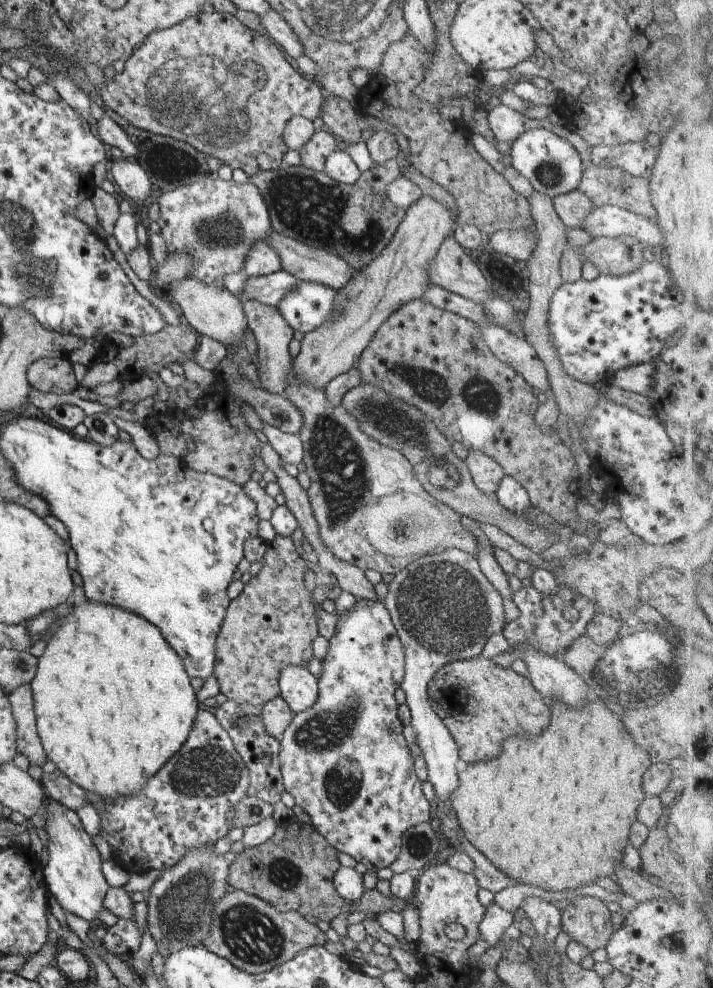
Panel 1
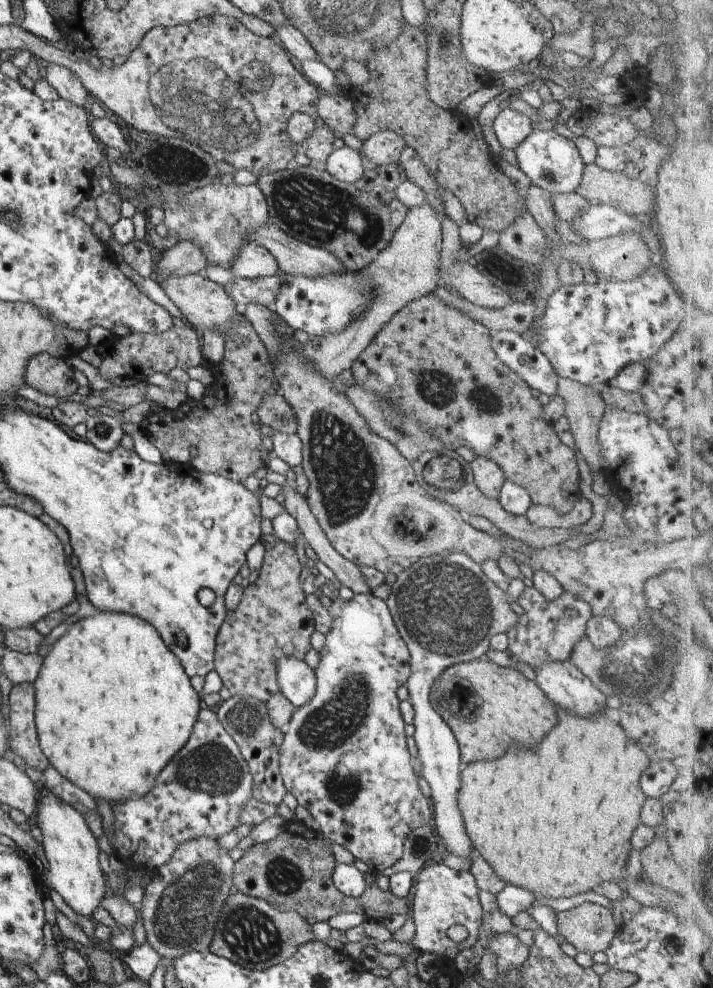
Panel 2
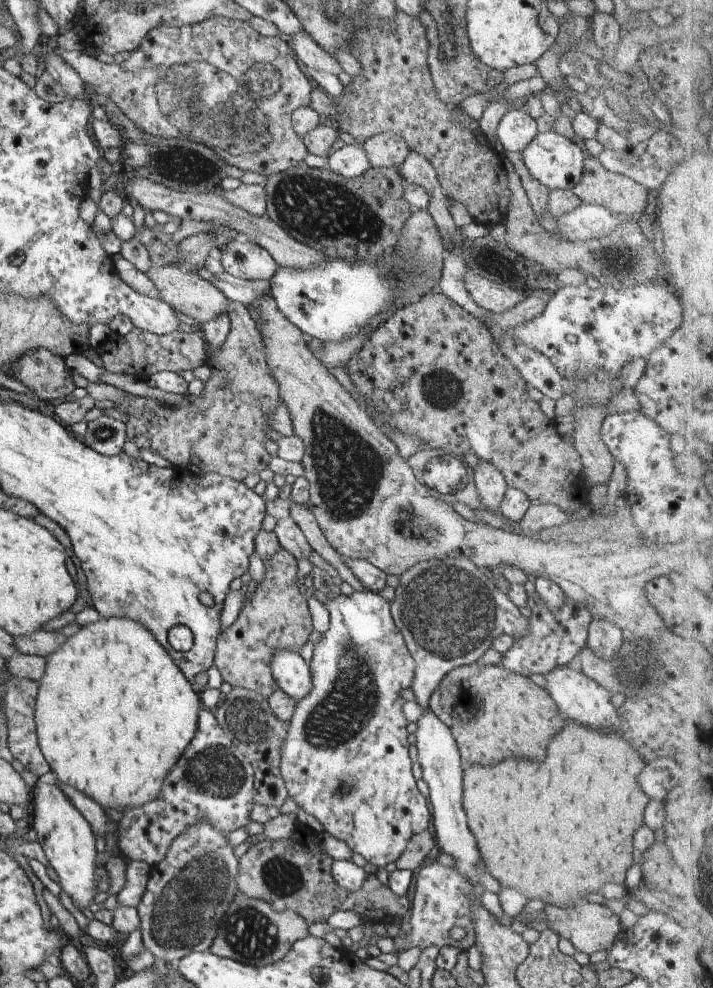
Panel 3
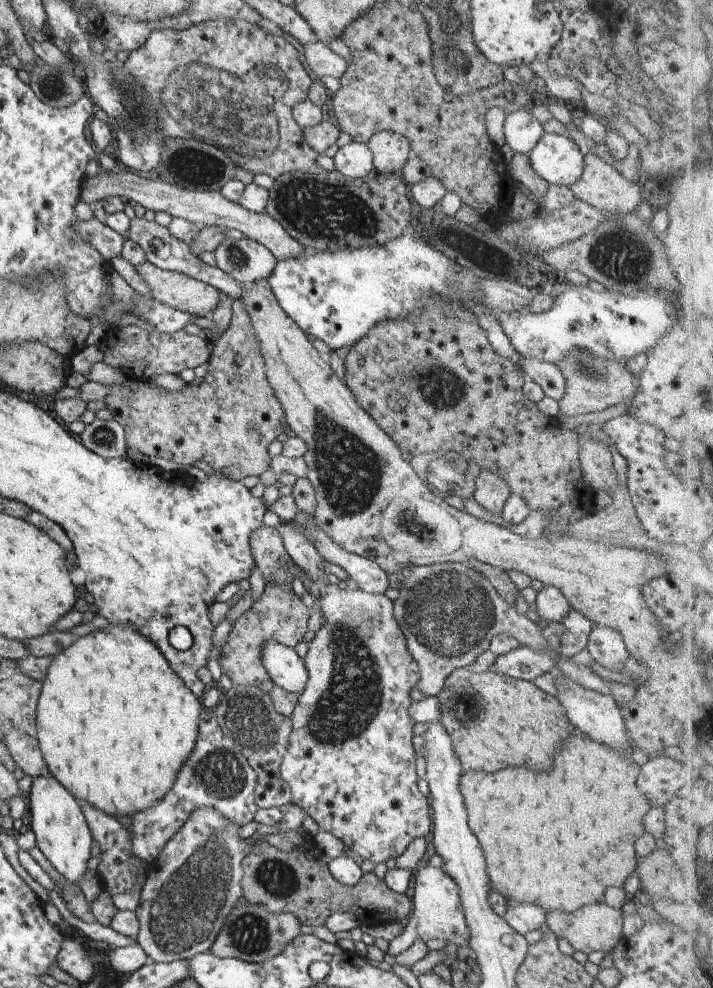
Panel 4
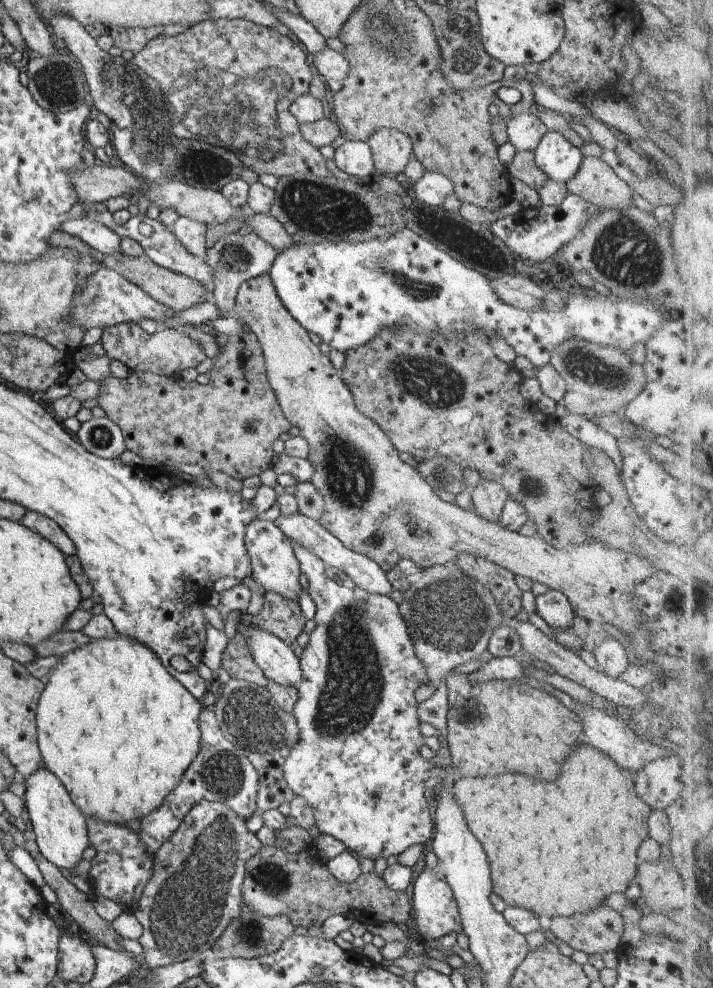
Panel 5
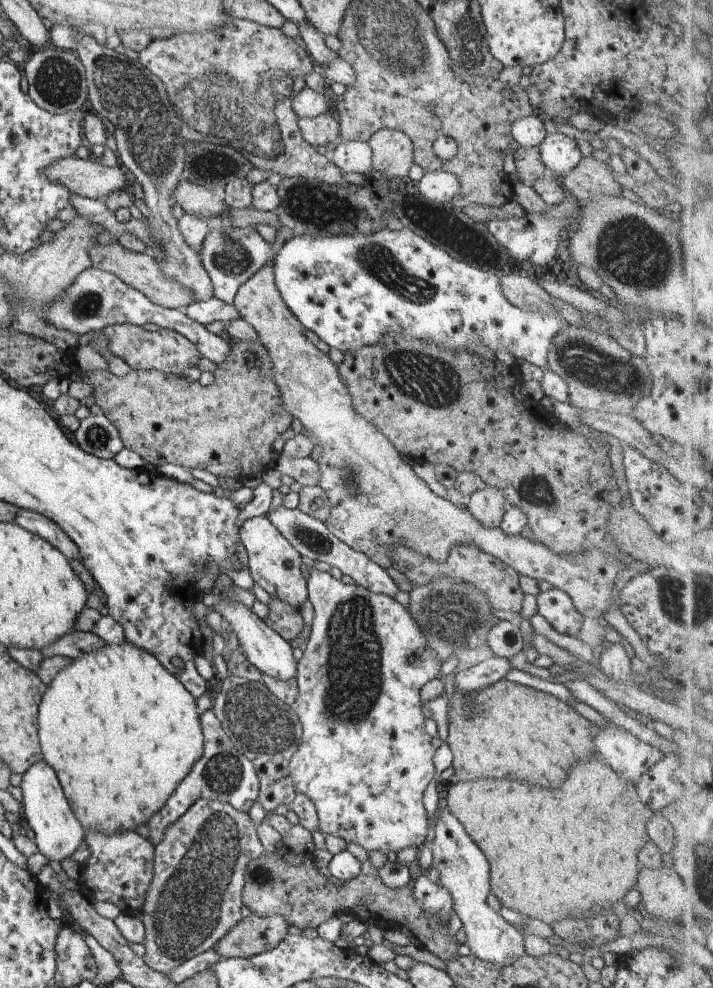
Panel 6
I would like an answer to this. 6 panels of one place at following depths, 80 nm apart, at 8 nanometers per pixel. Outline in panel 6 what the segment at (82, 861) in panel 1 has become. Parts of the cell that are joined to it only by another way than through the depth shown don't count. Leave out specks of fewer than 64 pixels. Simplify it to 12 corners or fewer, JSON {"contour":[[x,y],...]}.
{"contour":[[54,769],[23,774],[25,820],[40,853],[61,862],[86,837]]}

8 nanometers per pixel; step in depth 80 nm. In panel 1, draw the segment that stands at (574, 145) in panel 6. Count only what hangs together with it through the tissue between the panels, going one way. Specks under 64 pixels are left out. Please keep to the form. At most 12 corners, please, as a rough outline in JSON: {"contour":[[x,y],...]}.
{"contour":[[547,129],[511,144],[511,165],[554,198],[579,188],[583,164]]}

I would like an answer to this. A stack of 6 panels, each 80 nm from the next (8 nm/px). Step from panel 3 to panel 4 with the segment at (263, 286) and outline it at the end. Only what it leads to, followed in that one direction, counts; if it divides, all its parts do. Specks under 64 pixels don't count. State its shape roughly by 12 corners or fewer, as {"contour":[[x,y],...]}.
{"contour":[[131,218],[124,238],[154,266],[212,285],[228,301],[244,284],[193,253],[168,227]]}

